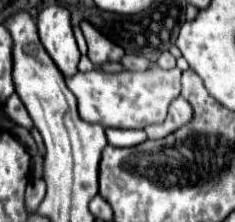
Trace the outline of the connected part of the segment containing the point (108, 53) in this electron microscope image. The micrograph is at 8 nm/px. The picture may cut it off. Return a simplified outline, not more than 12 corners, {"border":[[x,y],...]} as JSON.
{"border":[[90,22],[80,28],[88,44],[88,58],[98,66],[118,62],[124,50]]}

